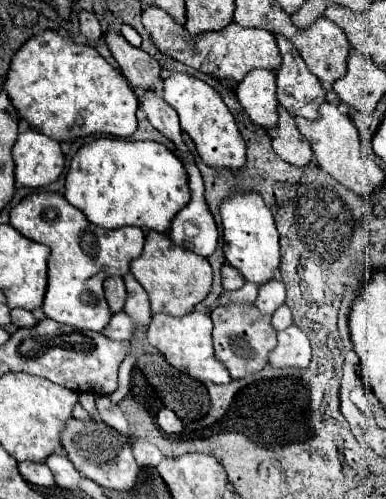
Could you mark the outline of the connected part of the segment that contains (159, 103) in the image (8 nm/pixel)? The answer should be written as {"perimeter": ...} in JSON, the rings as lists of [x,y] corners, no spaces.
{"perimeter":[[[145,92],[143,98],[141,98],[141,108],[147,112],[149,122],[159,132],[163,132],[169,140],[175,142],[179,152],[189,154],[189,150],[187,150],[187,146],[183,144],[183,138],[181,138],[181,126],[179,126],[177,112],[157,92]]]}

